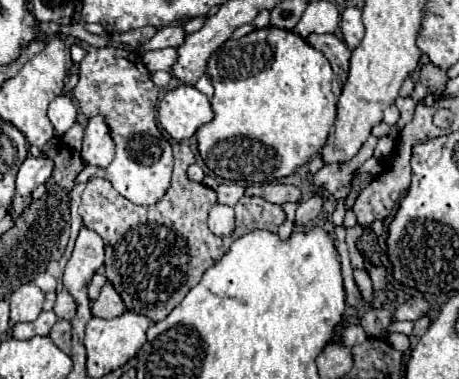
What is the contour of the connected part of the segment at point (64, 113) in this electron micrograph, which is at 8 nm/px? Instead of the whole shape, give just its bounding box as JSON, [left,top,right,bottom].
[48,94,78,134]

